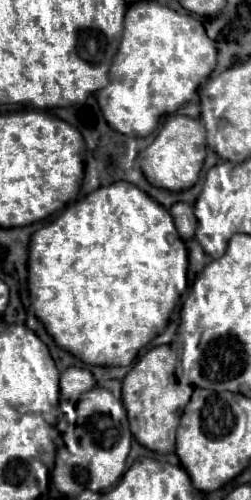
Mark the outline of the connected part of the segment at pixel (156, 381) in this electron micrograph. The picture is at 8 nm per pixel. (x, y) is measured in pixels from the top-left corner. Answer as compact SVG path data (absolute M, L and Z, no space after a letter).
M170 345L153 347L133 365L133 369L123 379L123 405L129 415L131 433L137 443L155 453L175 451L175 431L183 415L183 407L189 403L193 393L191 385L181 385L175 377L177 353Z

